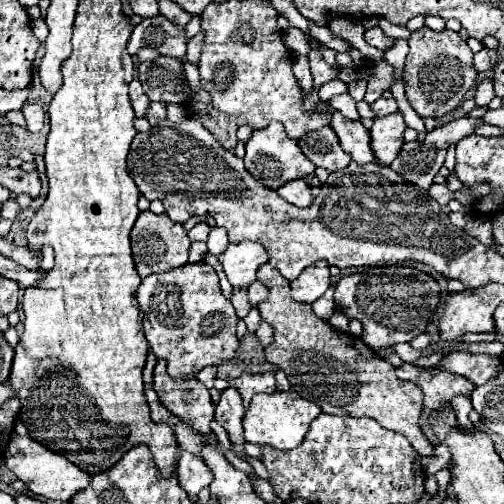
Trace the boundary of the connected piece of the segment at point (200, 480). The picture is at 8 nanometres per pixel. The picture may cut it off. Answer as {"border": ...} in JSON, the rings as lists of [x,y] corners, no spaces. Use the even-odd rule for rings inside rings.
{"border":[[[182,453],[176,473],[178,473],[180,487],[190,497],[196,497],[200,489],[212,483],[212,473],[208,471],[208,465],[198,455],[192,455],[192,453]]]}

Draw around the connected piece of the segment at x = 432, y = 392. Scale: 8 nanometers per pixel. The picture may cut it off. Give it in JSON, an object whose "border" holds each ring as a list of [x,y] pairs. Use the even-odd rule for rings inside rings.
{"border":[[[412,363],[396,367],[396,375],[404,381],[412,381],[424,391],[424,407],[436,407],[436,403],[450,403],[454,395],[470,395],[474,383],[462,375],[450,371],[432,371]]]}

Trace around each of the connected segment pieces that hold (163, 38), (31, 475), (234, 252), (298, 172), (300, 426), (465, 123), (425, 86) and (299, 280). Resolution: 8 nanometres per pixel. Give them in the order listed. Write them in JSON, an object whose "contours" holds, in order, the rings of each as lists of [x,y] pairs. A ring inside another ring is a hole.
{"contours":[[[[164,15],[142,19],[132,31],[128,53],[134,55],[142,47],[154,47],[162,55],[182,59],[186,55],[186,29],[178,29]]],[[[16,437],[10,441],[10,445],[4,451],[4,459],[6,459],[6,467],[24,483],[28,483],[28,489],[36,495],[42,495],[46,499],[58,499],[58,501],[70,501],[70,497],[76,491],[82,491],[90,485],[92,475],[82,471],[80,467],[76,467],[74,463],[70,463],[68,459],[64,459],[64,455],[54,453],[50,449],[46,449],[44,445],[40,445],[38,441],[30,439],[30,437]]],[[[242,241],[230,243],[224,253],[218,255],[218,261],[234,287],[248,287],[256,281],[256,269],[268,261],[268,253],[260,243]]],[[[272,121],[268,127],[252,131],[252,137],[246,143],[246,155],[244,155],[244,163],[248,167],[248,171],[256,177],[256,181],[264,183],[270,189],[278,189],[282,183],[292,181],[292,179],[304,179],[314,175],[316,165],[310,163],[310,159],[300,151],[298,141],[290,139],[284,131],[284,127],[276,121]]],[[[274,391],[268,395],[256,395],[244,415],[244,439],[256,445],[272,445],[276,449],[292,449],[302,443],[308,425],[322,413],[316,403],[302,399],[296,391]]],[[[462,117],[462,119],[454,119],[446,125],[440,125],[436,127],[434,131],[426,133],[426,139],[420,143],[420,141],[412,141],[412,143],[404,143],[404,147],[400,149],[400,155],[394,159],[394,163],[390,165],[396,173],[400,173],[404,179],[408,179],[410,183],[418,185],[420,189],[428,191],[428,187],[432,185],[432,179],[434,175],[438,173],[438,169],[444,165],[444,155],[446,155],[446,149],[452,145],[452,143],[458,143],[462,141],[464,137],[472,135],[474,129],[482,127],[484,121],[482,119],[472,119],[472,117]]],[[[428,27],[412,31],[410,53],[406,57],[402,81],[404,81],[406,97],[412,109],[420,117],[436,119],[462,105],[462,101],[474,89],[476,77],[478,77],[474,63],[472,63],[472,55],[474,53],[466,45],[466,41],[454,31],[448,31],[448,29],[432,31]]],[[[316,261],[314,265],[306,267],[294,281],[290,281],[290,287],[292,287],[292,297],[296,301],[302,301],[302,303],[316,301],[330,287],[328,263]]]]}

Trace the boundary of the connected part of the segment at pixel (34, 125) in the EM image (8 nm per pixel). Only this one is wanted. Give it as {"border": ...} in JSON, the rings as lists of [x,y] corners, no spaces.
{"border":[[[24,103],[22,107],[24,119],[26,119],[26,129],[32,133],[38,133],[42,129],[42,121],[44,121],[44,111],[38,103]]]}

